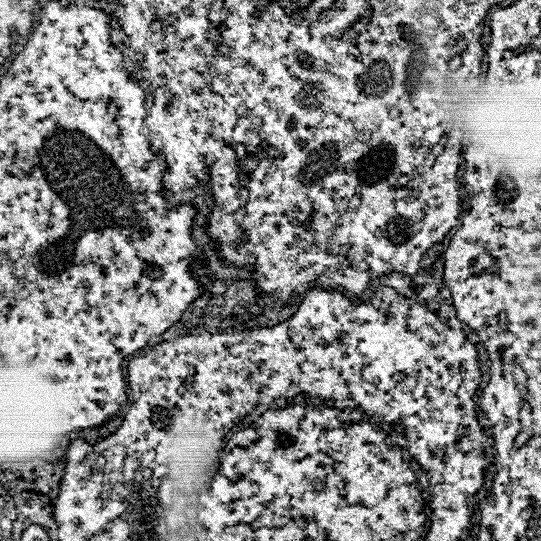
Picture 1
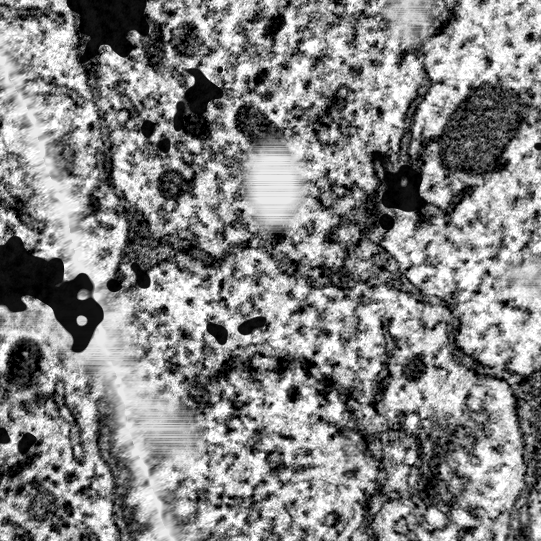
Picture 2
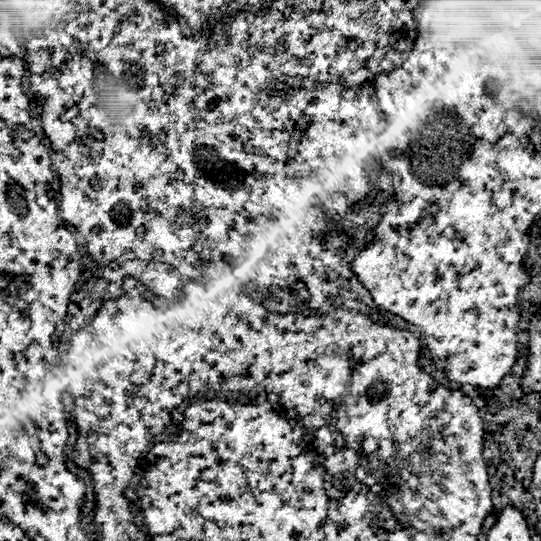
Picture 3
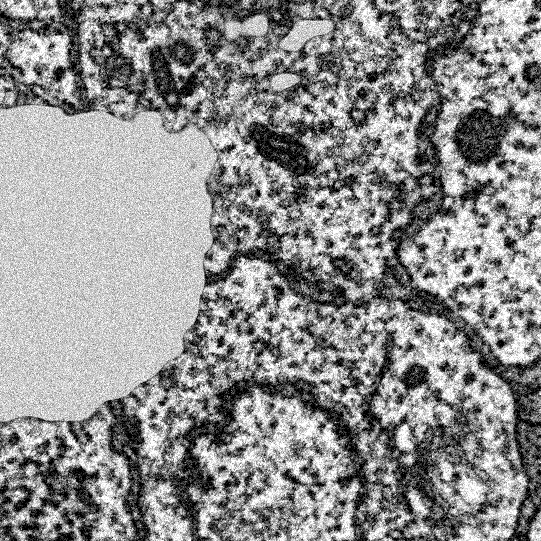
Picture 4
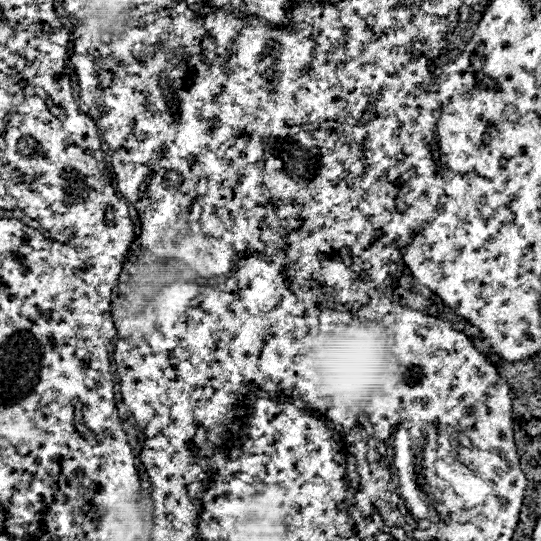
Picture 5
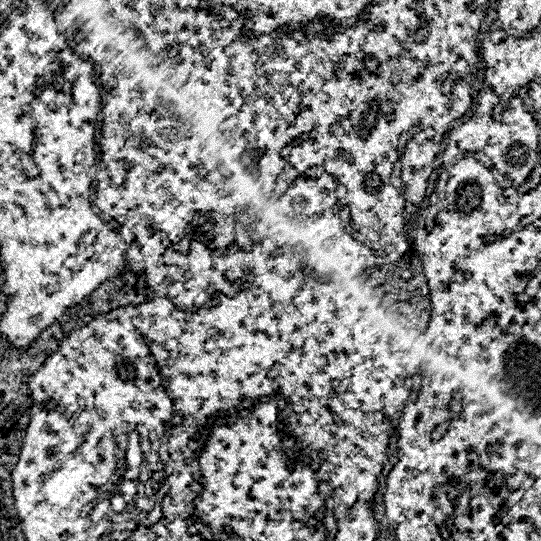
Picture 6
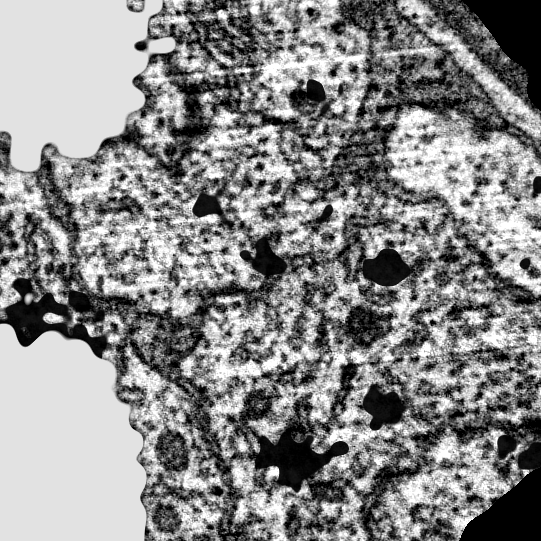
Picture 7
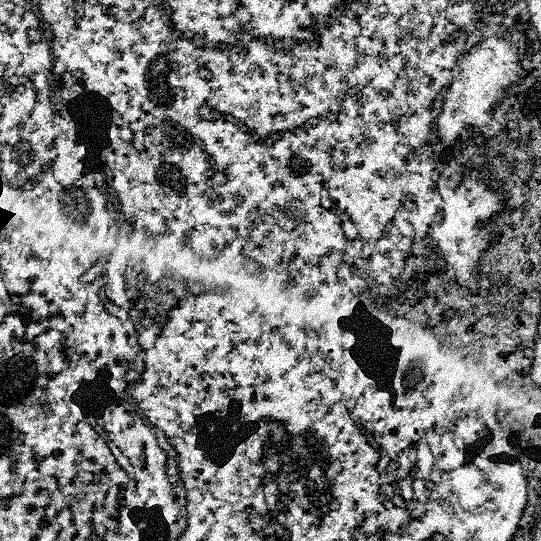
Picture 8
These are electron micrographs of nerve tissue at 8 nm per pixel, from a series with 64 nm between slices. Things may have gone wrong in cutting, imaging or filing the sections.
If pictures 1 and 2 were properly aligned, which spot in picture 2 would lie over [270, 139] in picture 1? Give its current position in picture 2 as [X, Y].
[296, 92]

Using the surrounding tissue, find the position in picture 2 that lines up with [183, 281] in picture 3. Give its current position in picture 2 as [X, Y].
[231, 248]

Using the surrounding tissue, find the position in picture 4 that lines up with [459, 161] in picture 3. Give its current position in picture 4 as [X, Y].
[499, 147]

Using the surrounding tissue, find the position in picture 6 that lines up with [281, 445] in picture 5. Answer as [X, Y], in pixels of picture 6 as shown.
[254, 440]

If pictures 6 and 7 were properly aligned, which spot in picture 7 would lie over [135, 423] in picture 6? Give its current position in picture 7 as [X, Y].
[263, 67]

